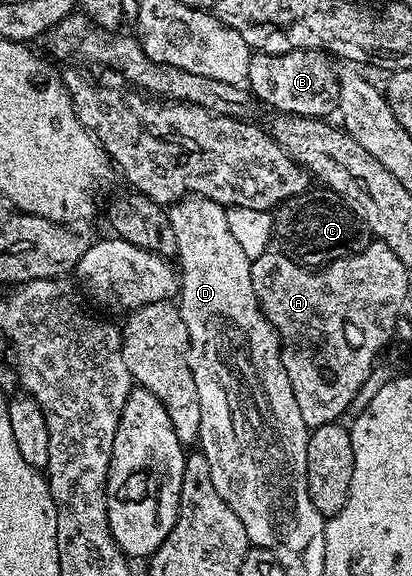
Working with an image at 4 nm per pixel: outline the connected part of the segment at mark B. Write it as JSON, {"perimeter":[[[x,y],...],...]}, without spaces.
{"perimeter":[[[293,49],[290,53],[253,53],[247,88],[254,98],[270,105],[270,110],[279,113],[289,113],[292,117],[328,118],[329,112],[337,109],[337,78],[329,66],[330,58],[324,52],[315,49]]]}

